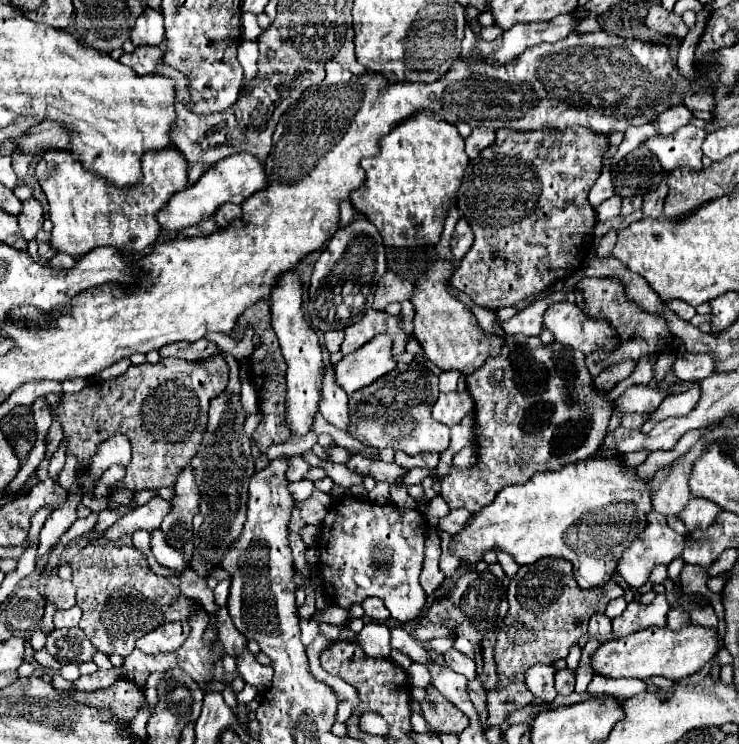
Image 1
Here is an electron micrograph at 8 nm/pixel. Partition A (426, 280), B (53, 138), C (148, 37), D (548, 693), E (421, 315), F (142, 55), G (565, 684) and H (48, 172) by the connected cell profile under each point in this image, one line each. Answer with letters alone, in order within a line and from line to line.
A E
B
C
D
F
G
H

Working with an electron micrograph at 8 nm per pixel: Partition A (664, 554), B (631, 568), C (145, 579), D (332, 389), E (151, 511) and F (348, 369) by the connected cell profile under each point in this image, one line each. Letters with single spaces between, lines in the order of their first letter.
A B
C
D
E
F

